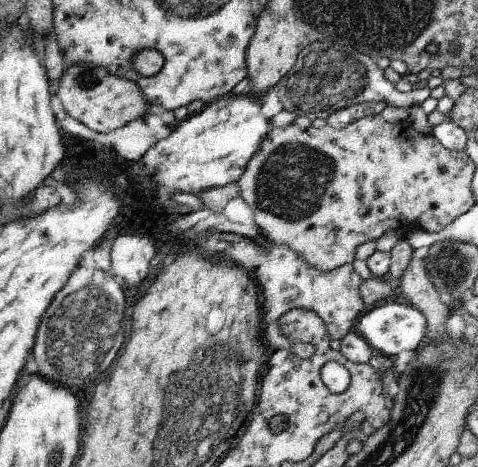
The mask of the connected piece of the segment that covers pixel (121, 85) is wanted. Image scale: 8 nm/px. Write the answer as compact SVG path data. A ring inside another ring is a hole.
M86 63L67 65L57 87L55 95L60 109L99 133L108 134L137 118L143 118L149 107L138 89L139 85L133 80L113 75L104 67L88 66Z

